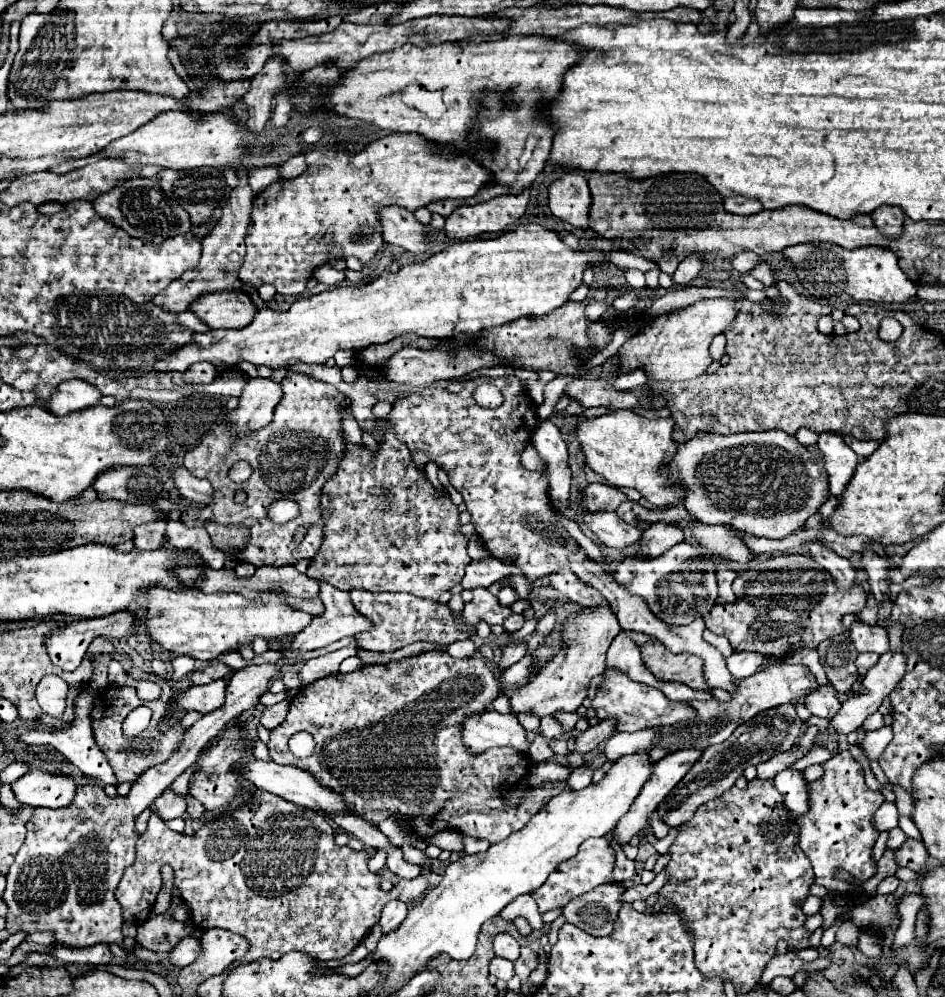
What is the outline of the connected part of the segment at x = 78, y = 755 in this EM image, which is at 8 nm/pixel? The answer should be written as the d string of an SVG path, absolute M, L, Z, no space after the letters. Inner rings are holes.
M87 691L83 697L79 697L77 701L77 709L75 709L75 725L69 725L67 729L61 729L61 731L47 731L47 729L31 729L27 733L21 735L21 739L29 745L53 745L57 751L61 751L73 765L77 765L85 775L93 777L93 779L101 779L103 783L107 785L117 785L117 779L111 771L111 765L105 757L105 753L99 751L97 743L93 741L93 729L91 729L91 717L89 713L93 711L93 695Z

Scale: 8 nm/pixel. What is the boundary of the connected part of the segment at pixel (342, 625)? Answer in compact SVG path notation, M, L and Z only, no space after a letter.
M323 583L323 589L321 589L321 601L325 605L325 611L323 615L319 617L313 617L311 625L307 629L303 629L301 633L297 633L291 641L291 645L287 649L281 651L281 659L285 661L291 661L295 657L299 657L301 653L307 653L307 651L313 651L313 649L321 649L321 647L327 647L343 637L349 637L349 635L357 635L357 633L363 633L367 629L373 629L373 621L369 621L365 615L361 615L359 611L355 611L353 603L351 603L351 597L347 591L341 591L341 589L335 589L333 585L325 585Z

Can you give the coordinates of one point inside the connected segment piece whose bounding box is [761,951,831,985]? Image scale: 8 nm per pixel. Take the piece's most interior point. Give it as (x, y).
(788, 964)

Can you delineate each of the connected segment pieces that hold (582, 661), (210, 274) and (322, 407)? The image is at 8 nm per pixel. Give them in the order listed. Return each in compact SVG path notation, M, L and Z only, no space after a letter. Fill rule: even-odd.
M595 607L585 609L579 615L573 615L563 625L563 641L567 643L565 651L559 651L555 657L551 657L551 665L535 677L535 681L529 681L525 687L519 687L513 691L509 703L511 713L529 713L537 717L553 715L557 711L577 711L583 701L587 699L589 683L595 675L603 675L607 671L605 655L611 645L611 641L621 633L619 621L613 615L611 609Z
M243 165L237 167L237 175L239 175L239 187L235 187L229 195L227 205L221 211L221 217L215 225L215 229L201 241L203 243L203 255L201 261L195 269L191 269L191 273L183 273L183 277L179 277L177 281L173 281L163 293L159 293L159 297L155 297L155 301L159 301L159 305L163 305L165 309L173 309L175 313L185 311L191 307L193 301L197 301L201 295L211 293L211 291L227 291L227 289L241 289L241 281L237 277L237 271L241 267L241 261L245 257L245 233L251 225L251 209L253 209L253 191L247 183L247 169Z
M289 371L287 377L281 381L283 385L283 397L279 401L279 405L275 407L275 415L273 421L257 431L251 431L247 435L235 435L235 429L231 423L219 423L213 427L213 431L189 453L185 453L185 467L189 469L191 475L195 477L205 477L211 481L213 489L215 489L215 505L207 505L207 507L189 507L183 511L183 525L187 527L201 527L205 521L217 521L217 523L241 523L247 525L251 531L251 541L247 543L247 547L239 553L241 561L253 563L255 567L265 567L265 565L273 565L273 567L281 567L281 565L291 565L299 559L311 559L317 551L319 545L323 543L323 519L319 513L319 489L323 487L323 481L327 481L327 477L331 477L331 473L335 473L335 465L339 463L339 457L343 453L343 431L341 431L341 409L347 407L347 399L333 387L327 385L323 381L317 381L305 373L295 373ZM239 459L247 459L253 467L253 475L249 481L245 483L233 483L227 473L231 469L231 465ZM237 489L243 489L247 493L247 501L237 505L233 501L233 493ZM275 499L295 499L301 507L299 515L283 525L273 523L271 519L267 519L267 505ZM301 525L311 525L305 533L305 537L301 541L295 541L295 531Z

